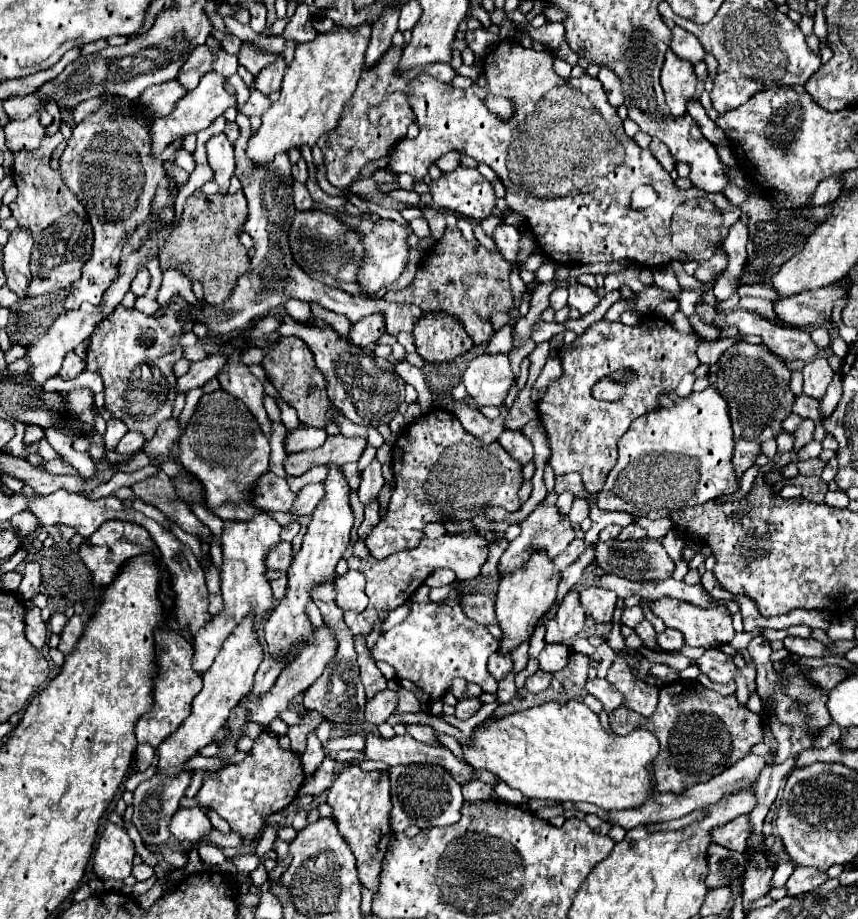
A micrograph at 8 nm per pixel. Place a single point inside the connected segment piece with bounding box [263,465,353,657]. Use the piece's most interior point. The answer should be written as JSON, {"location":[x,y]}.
{"location":[328,532]}

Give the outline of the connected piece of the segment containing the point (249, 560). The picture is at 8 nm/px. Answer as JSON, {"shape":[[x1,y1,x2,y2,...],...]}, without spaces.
{"shape":[[257,513,255,517,247,521,225,521,223,523,223,533,221,533,221,549,223,549,223,565,221,565,221,597,223,597,223,609,211,617,207,625,195,631,195,669,203,675,211,661,215,659,215,653,219,653,219,645,229,637,231,629,247,617,249,613,255,613,257,625,265,617,265,613,273,607,273,595,271,595,271,585,265,579,265,555,269,547,277,545,281,533,281,525,271,519,267,513]]}

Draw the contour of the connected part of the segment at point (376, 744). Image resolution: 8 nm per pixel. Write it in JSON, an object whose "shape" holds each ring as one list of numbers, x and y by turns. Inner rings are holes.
{"shape":[[367,735,367,745,363,749,365,759,383,761,385,765,409,765,409,763,439,763,445,767,459,785,475,779,473,769,457,759,447,747,417,743,409,735,395,735,393,739,383,739,377,735]]}

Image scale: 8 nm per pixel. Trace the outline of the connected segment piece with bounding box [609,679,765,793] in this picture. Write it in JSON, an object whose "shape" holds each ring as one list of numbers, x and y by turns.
{"shape":[[679,679,659,691,659,705,653,717,639,717,629,709,615,709,609,713,609,723,617,735,629,735,635,729,647,729,661,745,655,763,649,765,651,783,657,791,679,793,691,785,709,781,715,773,723,773,751,747,765,737,765,725,757,713,741,705,735,695,719,695,705,689,699,681]]}

